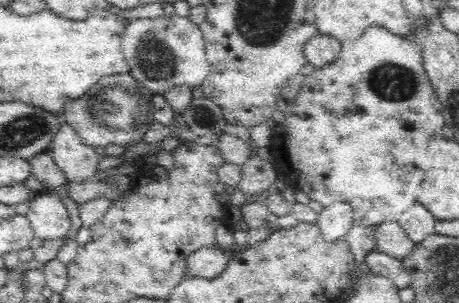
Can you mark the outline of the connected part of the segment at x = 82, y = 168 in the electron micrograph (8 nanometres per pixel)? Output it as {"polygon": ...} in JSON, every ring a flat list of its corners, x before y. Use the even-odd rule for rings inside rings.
{"polygon":[[66,122,58,128,47,151,52,153,56,166,64,172,67,182,84,183,85,181,96,181,98,176,98,163,102,157,95,153,93,147,81,141,80,136]]}

